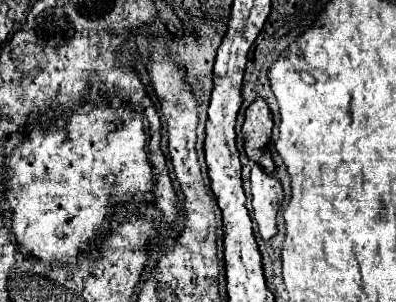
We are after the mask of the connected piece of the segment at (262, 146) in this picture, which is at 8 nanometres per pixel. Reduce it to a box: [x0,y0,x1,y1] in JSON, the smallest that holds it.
[243,99,275,171]

